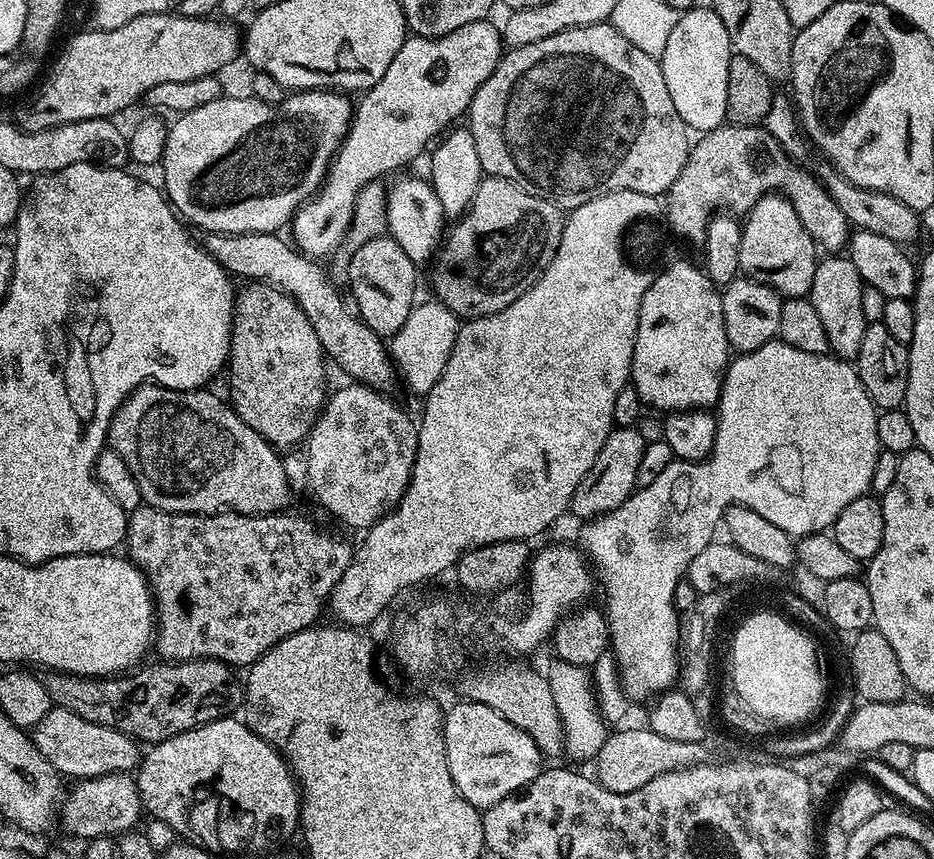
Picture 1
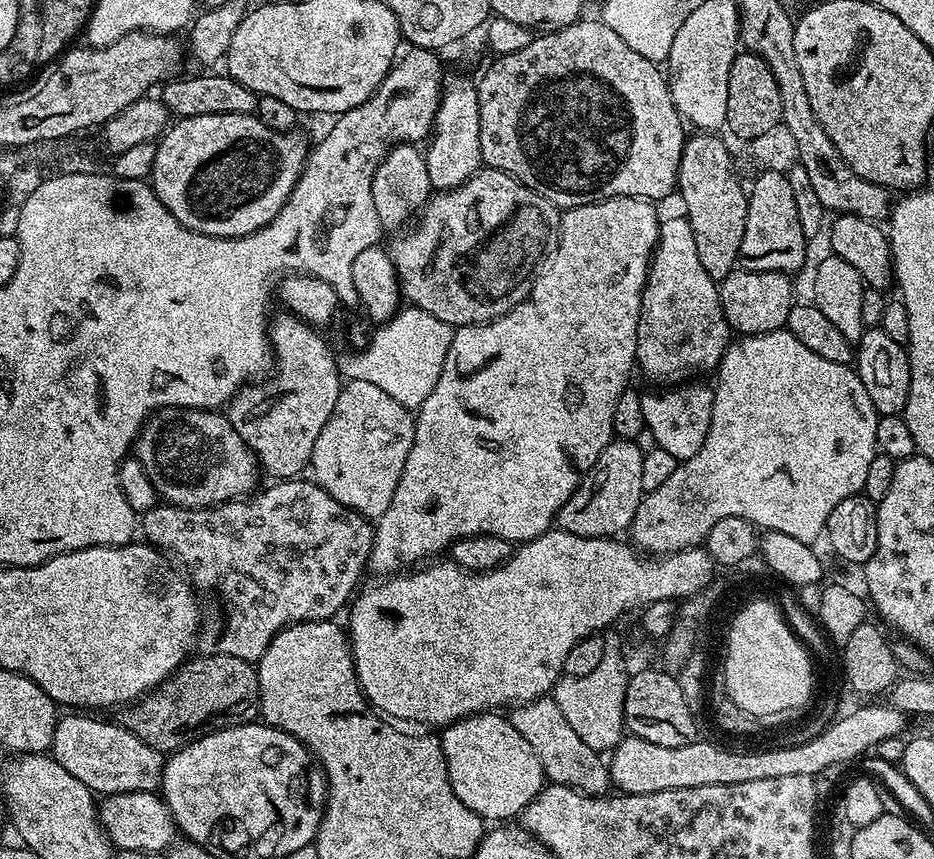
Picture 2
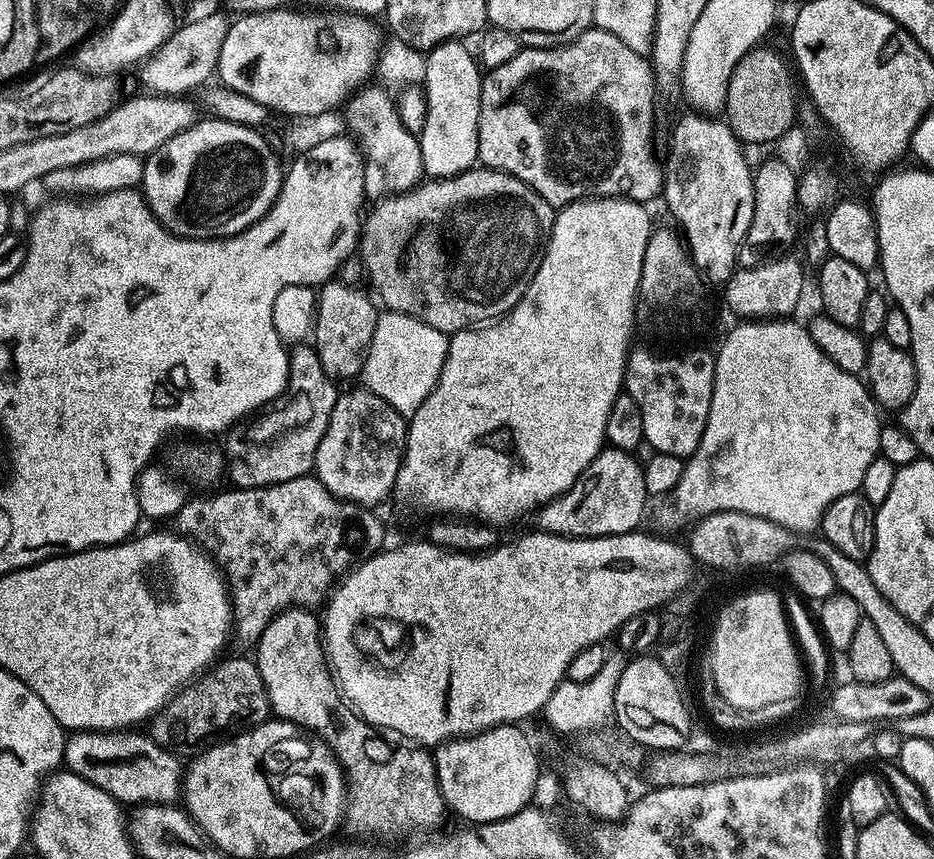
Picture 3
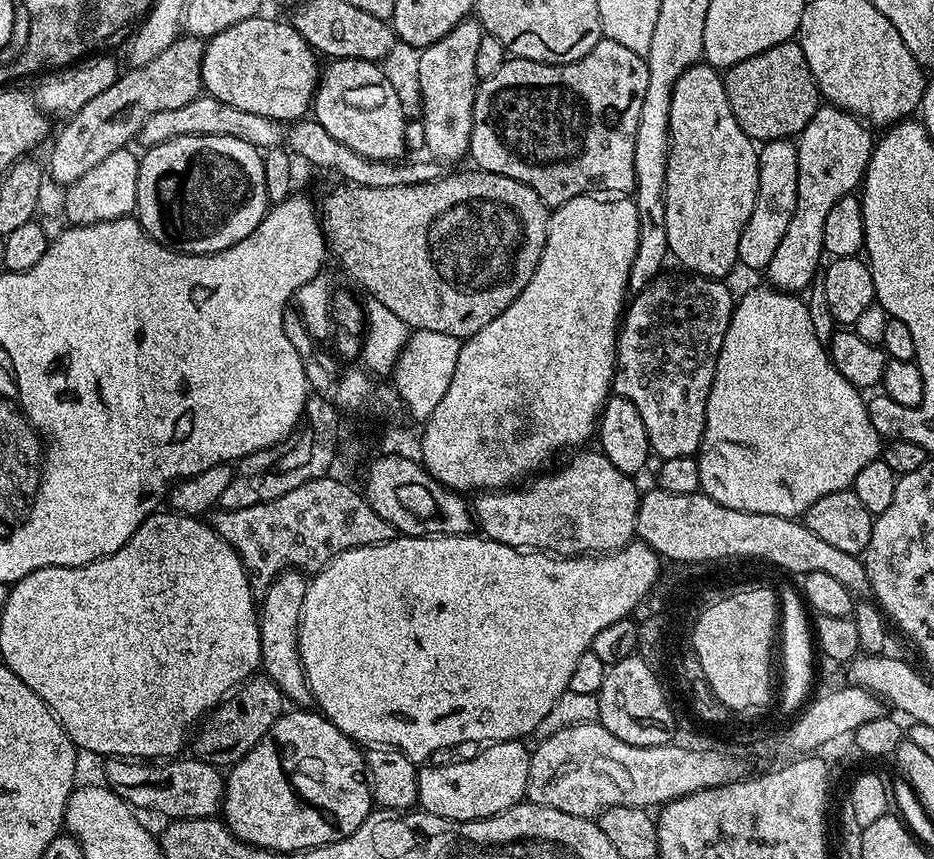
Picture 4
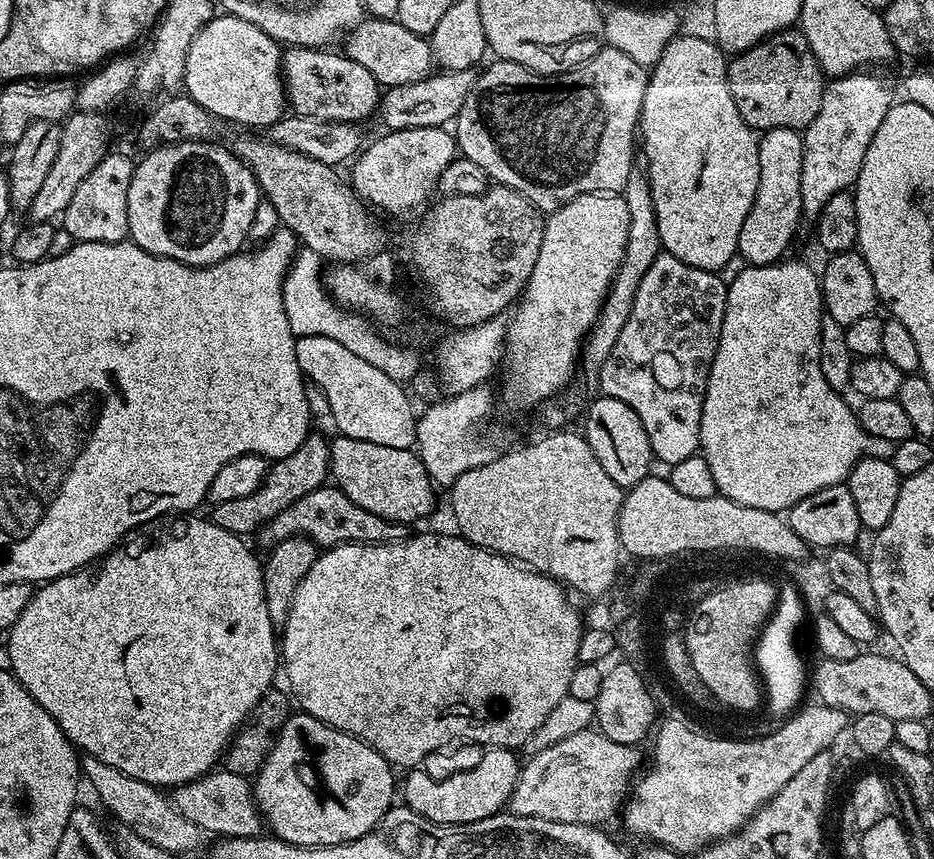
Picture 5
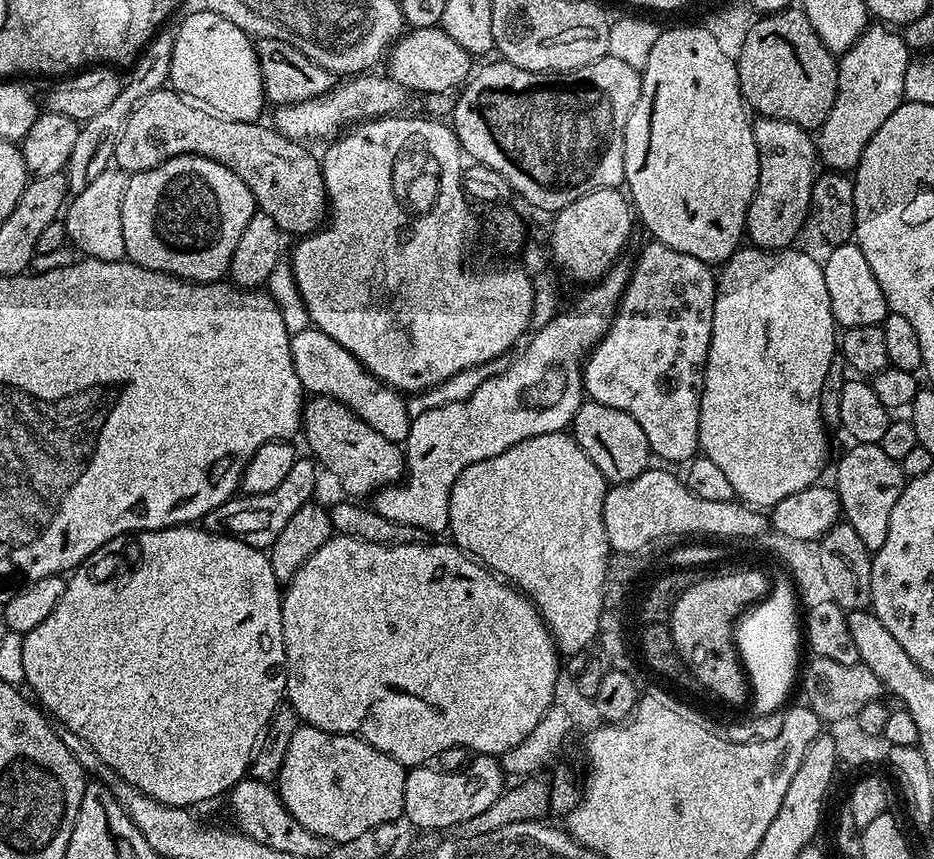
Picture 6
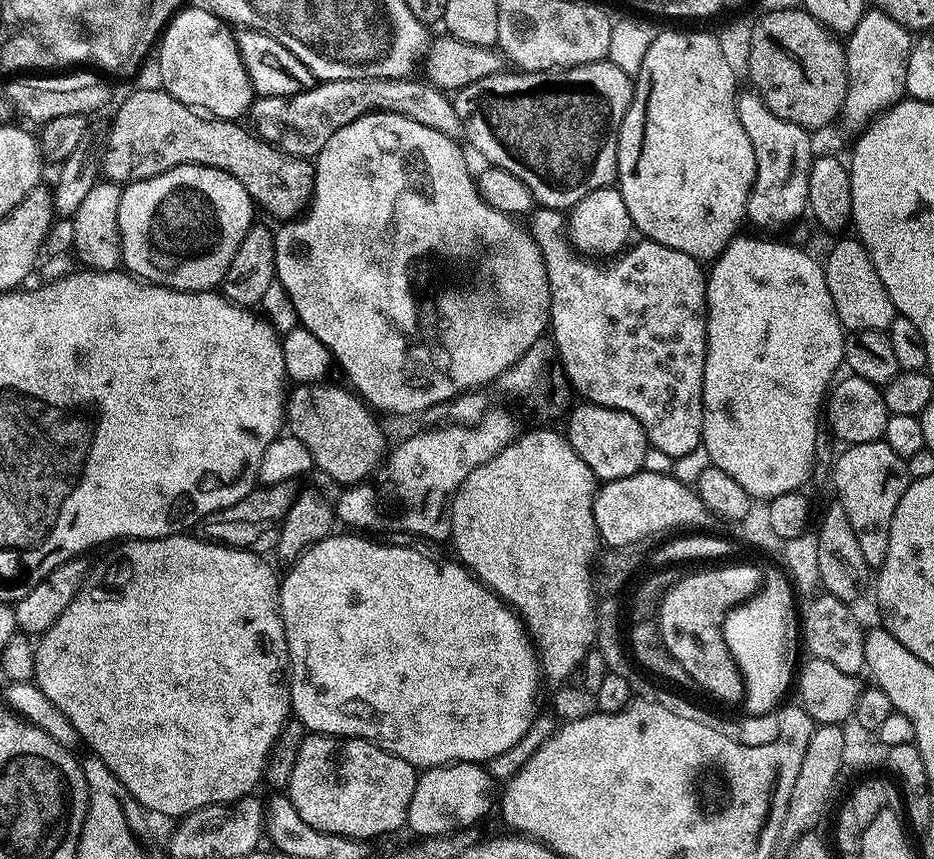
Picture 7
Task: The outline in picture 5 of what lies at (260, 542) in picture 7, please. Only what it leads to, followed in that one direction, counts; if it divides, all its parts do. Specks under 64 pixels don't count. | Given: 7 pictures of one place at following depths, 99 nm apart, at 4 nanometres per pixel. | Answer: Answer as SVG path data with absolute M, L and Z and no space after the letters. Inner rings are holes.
M310 434L302 442L302 446L294 450L294 454L275 461L269 467L262 486L254 490L254 494L246 494L246 498L234 498L234 502L211 505L210 518L218 526L222 526L222 530L230 530L241 538L247 537L247 532L252 532L255 528L256 531L263 529L268 521L275 518L282 510L286 510L286 506L298 502L298 498L325 487L331 467L329 441L327 439L324 441L316 434Z

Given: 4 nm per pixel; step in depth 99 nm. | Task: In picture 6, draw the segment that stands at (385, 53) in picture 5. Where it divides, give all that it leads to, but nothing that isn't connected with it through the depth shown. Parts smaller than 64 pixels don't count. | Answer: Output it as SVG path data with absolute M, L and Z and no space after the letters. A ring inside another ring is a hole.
M413 28L405 31L392 45L386 57L386 72L409 93L448 94L453 91L451 88L459 89L469 79L472 63L472 53L458 46L458 42L454 42L443 28Z

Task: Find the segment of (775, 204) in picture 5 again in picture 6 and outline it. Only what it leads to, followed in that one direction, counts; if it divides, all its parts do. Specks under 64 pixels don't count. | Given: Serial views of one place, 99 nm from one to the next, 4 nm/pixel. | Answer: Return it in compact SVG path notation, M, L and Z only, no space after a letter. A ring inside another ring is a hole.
M769 116L757 119L752 133L758 146L758 186L744 223L746 236L755 247L763 248L765 252L788 250L795 245L792 243L803 230L804 223L807 225L810 220L812 187L818 175L816 146L805 129Z

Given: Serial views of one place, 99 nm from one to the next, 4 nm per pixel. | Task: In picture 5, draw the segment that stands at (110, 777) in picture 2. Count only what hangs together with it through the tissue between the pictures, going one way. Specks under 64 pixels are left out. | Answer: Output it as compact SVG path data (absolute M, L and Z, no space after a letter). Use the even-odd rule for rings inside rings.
M213 770L197 780L171 789L170 801L182 814L182 817L200 828L201 833L213 832L213 837L260 836L262 817L256 805L253 785L249 777L230 774L223 770Z

